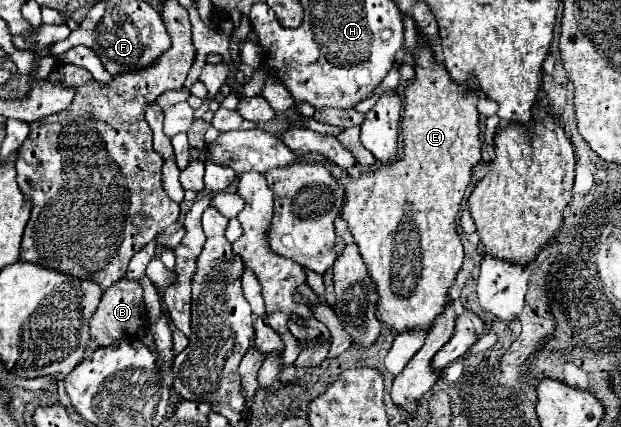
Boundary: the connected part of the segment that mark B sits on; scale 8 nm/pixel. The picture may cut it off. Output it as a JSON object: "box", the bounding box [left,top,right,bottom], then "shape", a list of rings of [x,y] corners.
{"box":[89,278,147,346],"shape":[[[123,278],[123,280],[113,282],[111,288],[103,292],[99,308],[89,322],[89,332],[91,332],[91,340],[95,340],[97,346],[109,346],[119,338],[135,336],[137,330],[145,326],[147,326],[147,316],[145,316],[143,288],[139,282],[129,282]]]}

